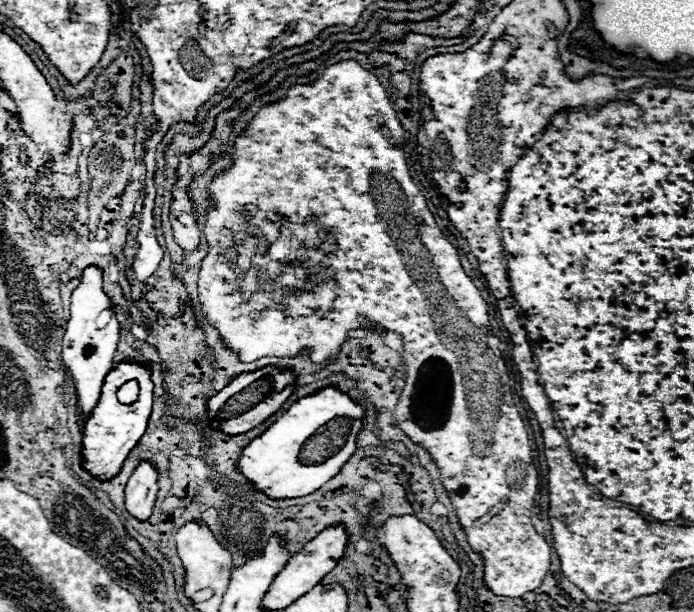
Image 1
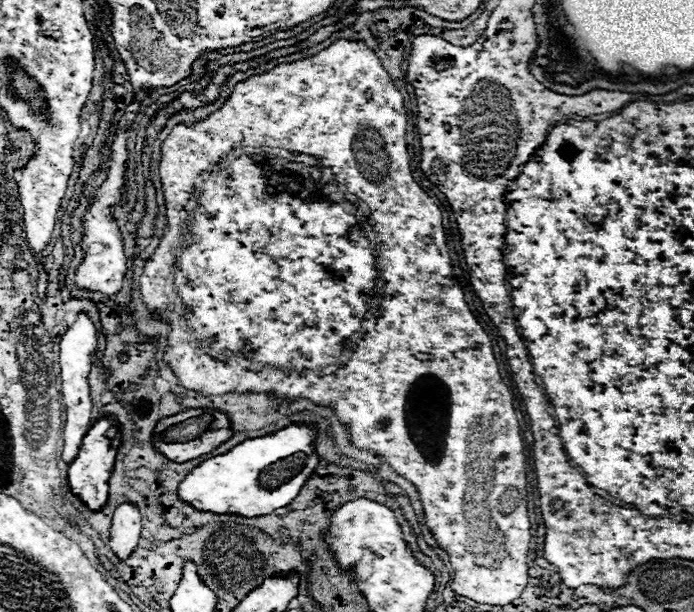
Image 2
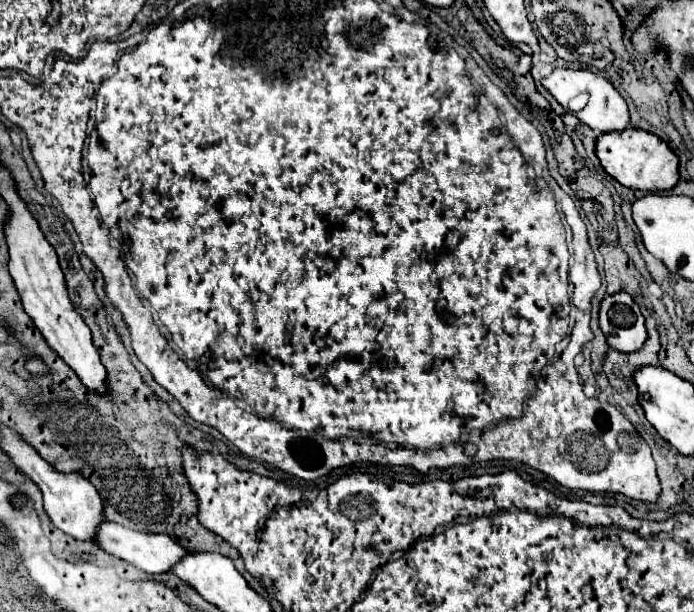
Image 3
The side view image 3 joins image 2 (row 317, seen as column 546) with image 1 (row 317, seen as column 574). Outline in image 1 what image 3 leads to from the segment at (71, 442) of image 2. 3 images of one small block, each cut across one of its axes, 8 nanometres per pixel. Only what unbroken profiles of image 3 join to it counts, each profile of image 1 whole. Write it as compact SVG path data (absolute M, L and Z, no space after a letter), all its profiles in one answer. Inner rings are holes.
M98 266L84 268L84 272L80 276L80 284L72 292L70 320L66 324L66 334L64 334L64 342L62 342L62 362L68 366L68 372L74 378L78 404L80 404L80 410L86 414L86 418L94 410L94 406L100 398L104 378L112 370L114 354L116 354L116 348L120 342L120 324L116 320L116 314L112 314L112 300L104 292L102 276L104 276L104 270ZM102 312L110 312L110 318L104 326L98 324L98 316Z

